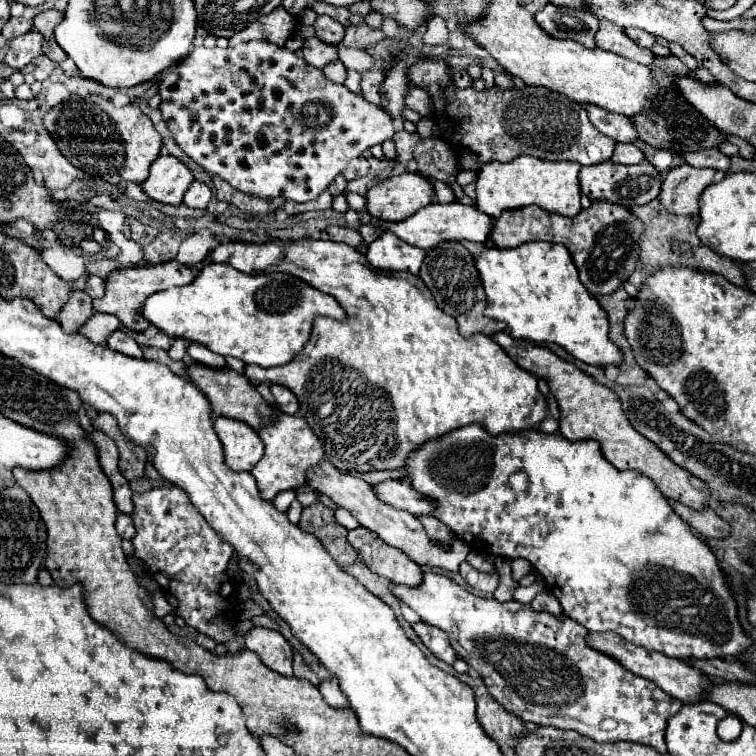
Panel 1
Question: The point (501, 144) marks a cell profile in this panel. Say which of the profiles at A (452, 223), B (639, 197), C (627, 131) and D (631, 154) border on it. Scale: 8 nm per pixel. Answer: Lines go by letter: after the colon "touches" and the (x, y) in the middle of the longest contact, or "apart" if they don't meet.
A: apart
B: touches (595, 164)
C: touches (596, 127)
D: touches (613, 150)

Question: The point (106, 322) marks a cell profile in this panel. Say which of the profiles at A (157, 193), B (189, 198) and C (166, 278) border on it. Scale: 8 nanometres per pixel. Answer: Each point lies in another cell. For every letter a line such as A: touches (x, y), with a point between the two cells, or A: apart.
A: apart
B: apart
C: touches (111, 315)

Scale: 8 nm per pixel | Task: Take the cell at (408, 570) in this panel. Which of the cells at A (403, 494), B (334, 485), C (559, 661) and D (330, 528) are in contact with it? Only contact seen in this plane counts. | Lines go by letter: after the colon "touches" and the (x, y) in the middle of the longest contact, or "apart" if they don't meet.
A: apart
B: touches (393, 546)
C: touches (410, 585)
D: touches (352, 545)

